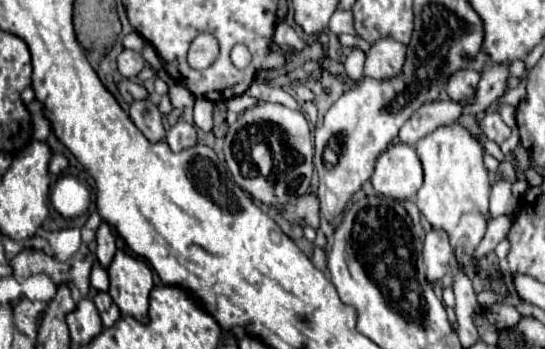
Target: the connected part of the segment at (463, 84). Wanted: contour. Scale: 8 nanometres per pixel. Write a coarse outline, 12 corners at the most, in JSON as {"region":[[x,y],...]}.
{"region":[[458,70],[448,78],[446,94],[464,100],[476,90],[480,74]]}

